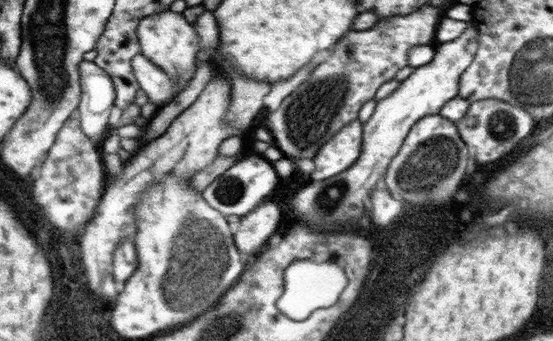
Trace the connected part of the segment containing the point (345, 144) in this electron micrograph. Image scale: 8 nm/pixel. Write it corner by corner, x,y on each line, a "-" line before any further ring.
358,118
338,130
322,145
318,158
314,158
316,169
310,175
312,180
326,180
348,170
360,157
362,139
363,123

